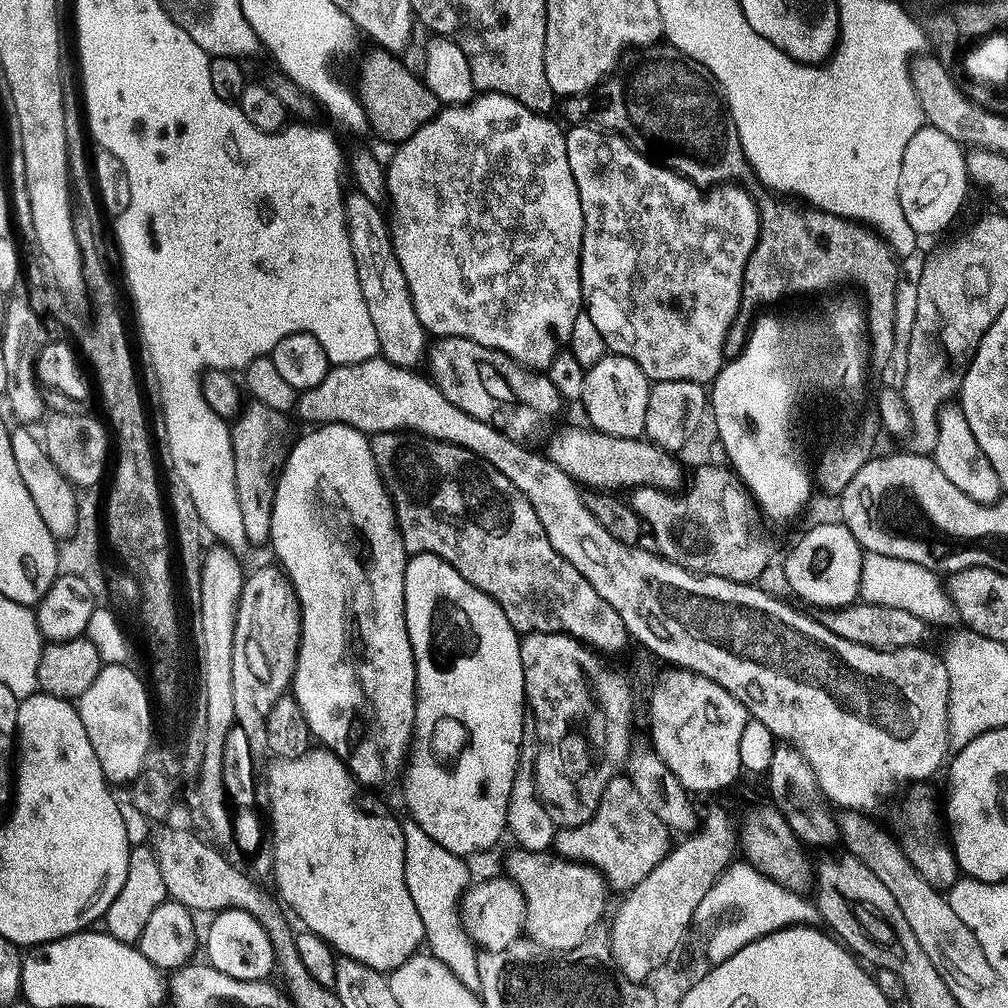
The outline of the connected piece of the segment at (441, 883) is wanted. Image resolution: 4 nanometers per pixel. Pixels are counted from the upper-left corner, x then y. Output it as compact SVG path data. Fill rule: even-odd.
M408 818L403 821L406 838L406 886L410 890L410 898L414 898L414 906L418 906L418 918L422 918L426 948L437 960L441 960L462 983L469 986L479 985L478 949L464 932L460 923L460 902L473 879L468 869L469 861L462 856L455 856L446 850L446 846L438 846L418 822Z

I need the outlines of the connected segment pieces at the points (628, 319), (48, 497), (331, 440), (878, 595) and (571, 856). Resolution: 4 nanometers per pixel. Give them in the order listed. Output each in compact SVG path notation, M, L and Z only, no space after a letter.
M595 126L576 128L567 133L570 170L574 170L574 182L578 182L578 194L582 198L584 215L584 241L582 242L582 290L586 315L602 334L609 353L625 356L635 362L648 379L662 382L694 382L711 386L720 376L726 363L724 347L728 344L728 331L744 304L744 275L746 266L760 241L760 206L744 186L717 186L711 190L691 184L684 176L671 172L663 163L636 152L621 136L611 135Z
M18 426L12 431L11 449L14 450L14 460L18 465L18 472L26 484L38 514L57 540L68 539L74 535L79 520L78 494L75 487L50 460L43 443L32 434L27 427Z
M325 424L309 432L312 432L309 436L304 436L301 440L299 437L293 443L292 451L288 453L288 460L279 473L270 541L270 549L272 548L273 554L276 555L275 563L283 569L292 584L292 591L297 596L301 610L300 654L290 692L298 702L313 737L319 743L321 740L324 743L321 745L327 751L336 753L365 789L380 790L376 788L390 783L396 775L397 779L405 771L406 761L412 750L412 737L416 735L416 663L404 605L406 570L410 557L400 537L400 528L396 524L392 497L388 495L384 479L380 476L378 466L374 462L371 439L365 433L345 424Z
M867 553L862 566L861 597L867 603L877 604L880 607L893 607L895 610L906 610L917 615L929 626L941 624L942 627L952 630L957 627L958 617L956 606L948 589L942 583L937 573L926 570L922 566L914 566L914 562L902 562L898 558L886 558L882 554Z
M621 774L606 786L606 794L590 822L557 831L554 852L566 860L597 868L613 893L627 894L669 856L673 847L673 833L660 821L658 814L646 806L631 778Z

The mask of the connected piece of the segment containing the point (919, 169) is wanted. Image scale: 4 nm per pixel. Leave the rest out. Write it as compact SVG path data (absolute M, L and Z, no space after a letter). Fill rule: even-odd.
M921 128L906 148L906 158L903 159L902 175L899 178L902 212L917 237L936 236L946 231L959 216L968 196L968 188L970 189L970 177L965 149L936 128Z

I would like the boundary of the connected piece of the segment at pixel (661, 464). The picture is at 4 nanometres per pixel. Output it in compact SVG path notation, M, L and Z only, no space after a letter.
M591 427L584 428L564 428L561 432L556 432L552 436L552 441L548 444L546 455L548 459L558 466L569 478L576 481L577 484L588 490L620 490L616 488L628 488L635 490L637 488L662 488L665 490L676 490L680 483L683 485L684 472L680 469L680 464L675 455L669 454L662 448L647 439L642 440L623 440L607 436L601 432L593 430Z

